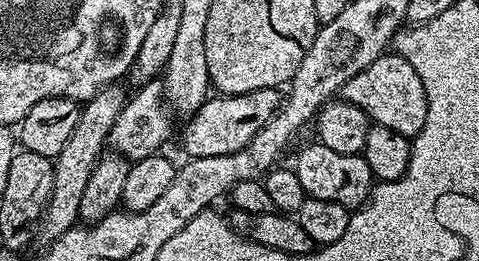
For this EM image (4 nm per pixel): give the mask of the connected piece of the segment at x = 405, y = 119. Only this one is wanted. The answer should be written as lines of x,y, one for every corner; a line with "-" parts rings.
386,52
368,68
362,68
356,76
350,76
346,84
340,89
339,97
345,102
362,108
369,114
371,121
378,126
385,126
410,140
426,124
426,88
410,68
404,57
395,52

